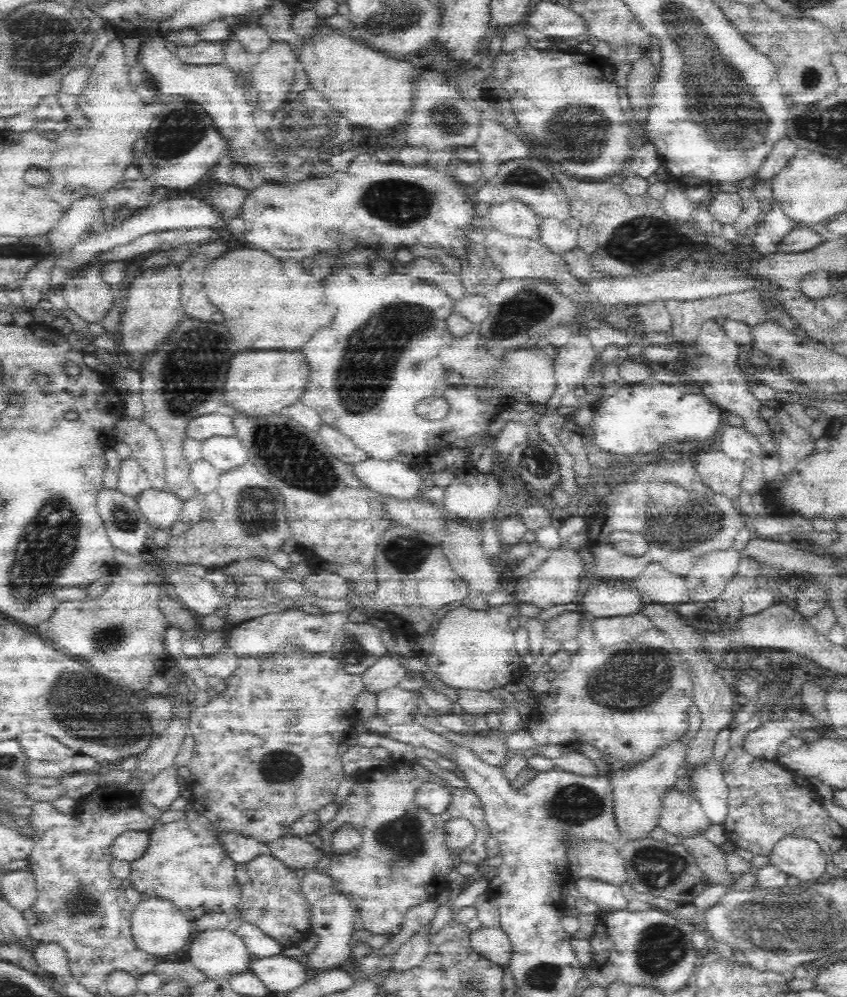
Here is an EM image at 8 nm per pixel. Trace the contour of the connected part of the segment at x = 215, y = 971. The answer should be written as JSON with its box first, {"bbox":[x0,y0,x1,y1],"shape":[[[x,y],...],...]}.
{"bbox":[190,927,252,979],"shape":[[[218,927],[206,929],[196,932],[191,943],[190,960],[210,979],[249,970],[252,956],[235,932]]]}

